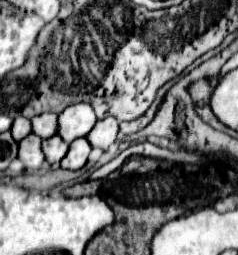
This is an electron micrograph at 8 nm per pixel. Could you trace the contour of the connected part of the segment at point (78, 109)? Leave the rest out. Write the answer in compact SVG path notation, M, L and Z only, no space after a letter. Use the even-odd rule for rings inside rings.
M74 104L74 106L68 106L66 110L62 110L58 114L58 130L56 134L64 140L64 142L72 142L76 138L82 138L86 136L96 124L96 114L92 110L90 104Z

